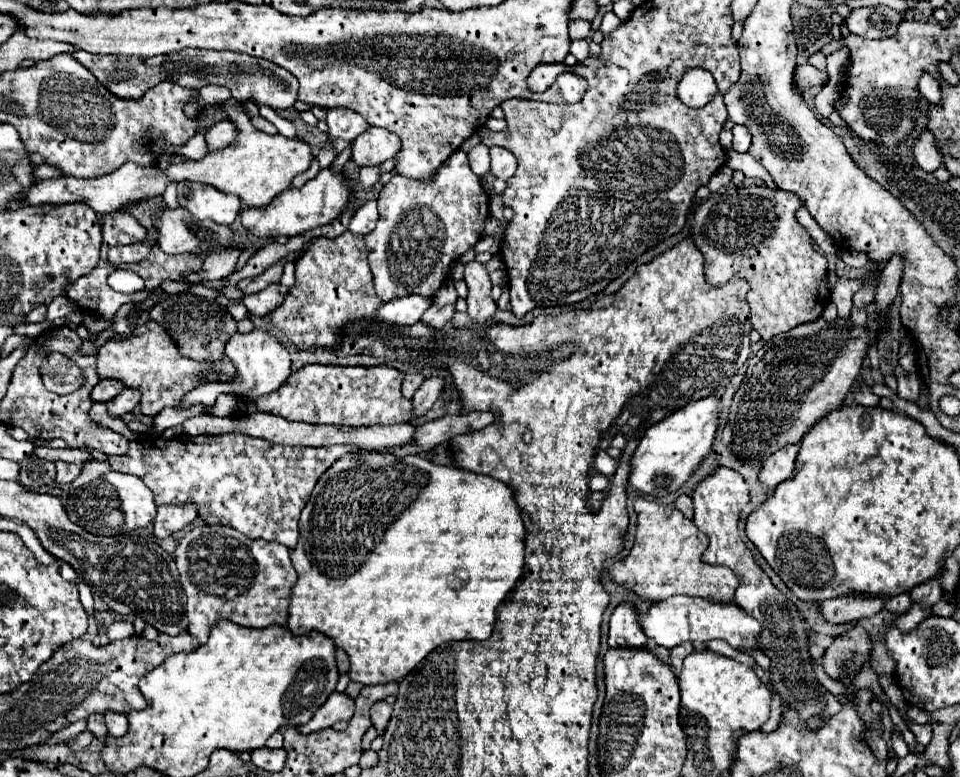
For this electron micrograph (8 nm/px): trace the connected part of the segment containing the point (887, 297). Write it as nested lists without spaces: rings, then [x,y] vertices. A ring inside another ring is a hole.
[[[893,255],[891,261],[881,271],[881,281],[877,285],[877,301],[875,301],[877,309],[887,309],[893,303],[893,299],[899,293],[901,275],[903,275],[903,257]]]

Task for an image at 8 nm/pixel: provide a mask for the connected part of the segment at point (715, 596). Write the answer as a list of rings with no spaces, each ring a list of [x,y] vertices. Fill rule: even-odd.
[[[637,497],[633,501],[637,513],[637,533],[631,553],[609,567],[609,579],[617,585],[625,585],[645,601],[661,601],[671,595],[703,597],[713,603],[731,603],[737,589],[737,579],[731,569],[723,565],[709,567],[701,561],[707,547],[707,537],[695,527],[693,521],[685,519],[675,507],[663,507],[655,501]]]

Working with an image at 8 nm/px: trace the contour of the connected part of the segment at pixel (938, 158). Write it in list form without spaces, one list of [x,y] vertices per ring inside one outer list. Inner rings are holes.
[[[925,131],[917,141],[915,141],[915,159],[917,159],[917,165],[927,171],[927,173],[933,173],[937,171],[941,165],[943,165],[943,155],[939,151],[939,145],[933,137],[933,133]]]

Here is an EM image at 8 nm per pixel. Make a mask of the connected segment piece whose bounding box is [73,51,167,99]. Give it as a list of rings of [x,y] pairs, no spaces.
[[[75,51],[73,57],[87,67],[103,87],[121,99],[139,99],[147,89],[167,79],[161,67],[149,67],[139,57],[91,55],[85,51]]]

